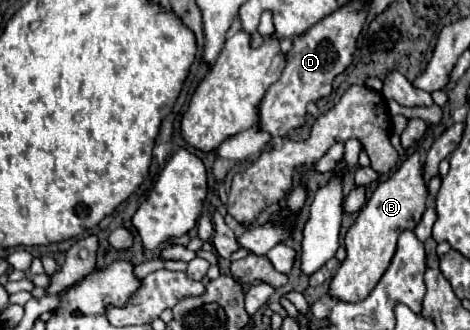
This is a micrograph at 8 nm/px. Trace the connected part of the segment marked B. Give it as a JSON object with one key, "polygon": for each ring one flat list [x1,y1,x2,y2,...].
{"polygon":[[413,152,387,180,377,184,377,188,373,190,371,198,361,208,357,220,347,230,347,234,345,234,347,258,341,262,339,270,331,278,329,292,327,292,329,298,341,300,341,302,361,302,361,300,365,300,371,294,371,290,375,288,375,284,381,280,383,272,389,268,389,262,391,262,391,258,395,254,395,246,397,246,399,234,421,220,421,216,425,212,425,206,427,206,427,186,425,186,425,180,423,180,423,162,419,162,419,154]]}

